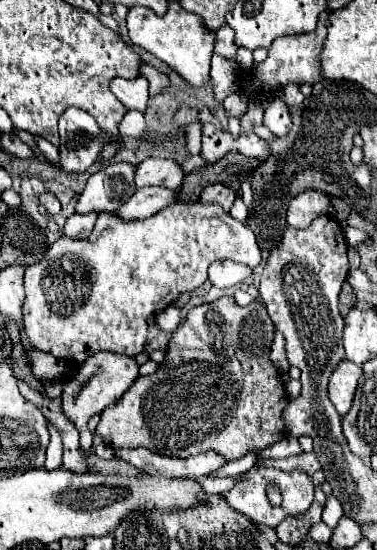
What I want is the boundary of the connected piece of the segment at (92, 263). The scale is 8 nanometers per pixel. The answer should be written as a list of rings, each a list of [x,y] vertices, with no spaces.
[[[173,203],[169,207],[165,207],[163,211],[155,213],[153,217],[149,219],[137,219],[137,221],[123,221],[121,217],[117,217],[115,213],[107,213],[107,211],[101,211],[99,213],[99,219],[97,219],[97,225],[91,233],[89,239],[69,239],[69,237],[59,237],[55,241],[55,245],[51,247],[49,255],[47,255],[47,263],[35,263],[31,267],[27,267],[25,271],[25,291],[27,291],[27,299],[25,299],[25,305],[23,305],[23,327],[25,327],[25,333],[29,337],[29,343],[35,347],[35,349],[41,349],[41,351],[49,351],[57,357],[69,357],[69,361],[79,361],[83,363],[87,357],[99,353],[99,351],[113,351],[113,353],[123,353],[123,355],[129,355],[129,357],[135,357],[139,353],[145,351],[145,345],[147,345],[147,327],[145,327],[145,321],[149,315],[155,315],[159,311],[163,311],[167,305],[171,305],[181,293],[185,291],[193,291],[197,289],[199,285],[205,283],[205,277],[207,277],[207,267],[217,261],[217,259],[231,259],[235,263],[243,263],[247,267],[257,267],[261,263],[261,251],[257,247],[257,239],[255,239],[255,233],[251,229],[247,229],[245,223],[241,221],[235,221],[229,213],[223,211],[221,205],[217,203]]]

